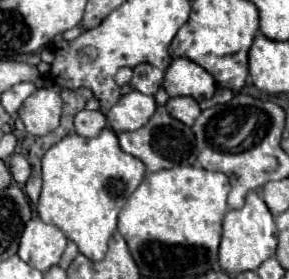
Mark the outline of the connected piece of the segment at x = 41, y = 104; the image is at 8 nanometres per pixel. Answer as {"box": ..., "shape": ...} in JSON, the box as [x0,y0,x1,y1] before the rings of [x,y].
{"box":[19,88,63,136],"shape":[[[39,88],[19,108],[19,118],[25,124],[25,132],[31,136],[45,136],[59,126],[63,100],[53,88]]]}

